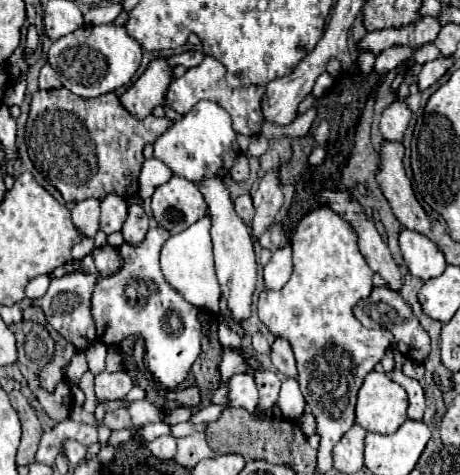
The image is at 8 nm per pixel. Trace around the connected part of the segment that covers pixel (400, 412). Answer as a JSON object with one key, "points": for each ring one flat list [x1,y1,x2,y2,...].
{"points":[[369,371,357,395,357,423,373,433,393,433,405,419,405,389,383,371]]}

